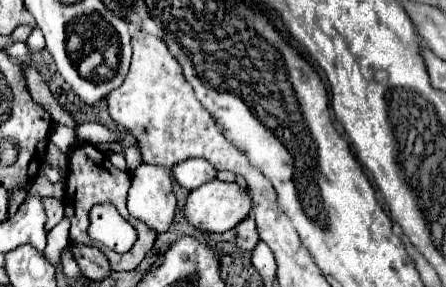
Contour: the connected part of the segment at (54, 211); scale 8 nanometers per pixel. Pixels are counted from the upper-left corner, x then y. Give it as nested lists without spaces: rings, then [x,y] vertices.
[[[45,197],[45,199],[43,199],[43,205],[45,205],[45,215],[47,215],[45,231],[51,231],[51,229],[63,219],[65,205],[63,205],[61,199],[55,199],[55,197]]]

